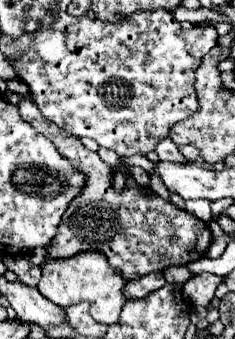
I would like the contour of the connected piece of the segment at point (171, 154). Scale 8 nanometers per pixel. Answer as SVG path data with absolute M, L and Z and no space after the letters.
M165 138L163 142L159 142L159 144L157 144L157 148L155 148L155 152L159 154L159 160L163 160L163 162L189 164L189 160L179 152L179 148L175 146L175 142L173 142L173 140L169 140L169 138Z

